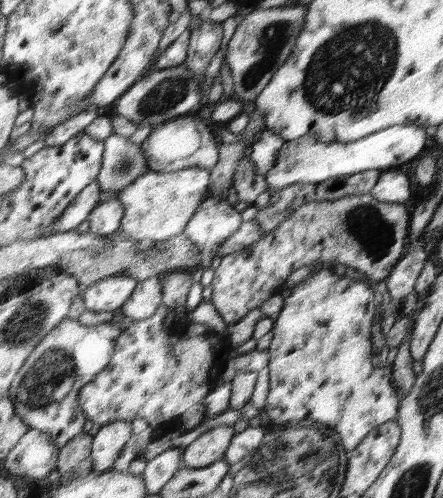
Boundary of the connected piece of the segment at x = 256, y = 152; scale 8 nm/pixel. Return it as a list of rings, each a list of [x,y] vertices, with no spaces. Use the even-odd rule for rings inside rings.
[[[264,128],[259,139],[252,142],[250,161],[255,167],[257,176],[265,176],[268,170],[275,166],[276,157],[285,141],[274,131]]]

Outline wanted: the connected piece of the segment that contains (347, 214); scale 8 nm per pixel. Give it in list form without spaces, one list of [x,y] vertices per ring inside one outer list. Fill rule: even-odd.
[[[369,193],[352,194],[332,202],[302,203],[286,222],[277,226],[273,237],[250,244],[222,260],[212,283],[215,286],[213,304],[232,326],[254,308],[262,307],[274,294],[272,288],[284,284],[294,270],[318,262],[351,266],[378,284],[391,276],[410,244],[411,215],[405,204],[378,202]]]

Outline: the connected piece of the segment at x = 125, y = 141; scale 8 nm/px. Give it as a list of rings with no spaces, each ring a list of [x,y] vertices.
[[[114,134],[105,142],[107,152],[98,182],[102,192],[111,192],[117,197],[119,192],[134,184],[152,169],[148,165],[148,157],[141,144],[132,142],[129,137]]]

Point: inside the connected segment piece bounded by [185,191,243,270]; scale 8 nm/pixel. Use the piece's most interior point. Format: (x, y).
(216, 222)

